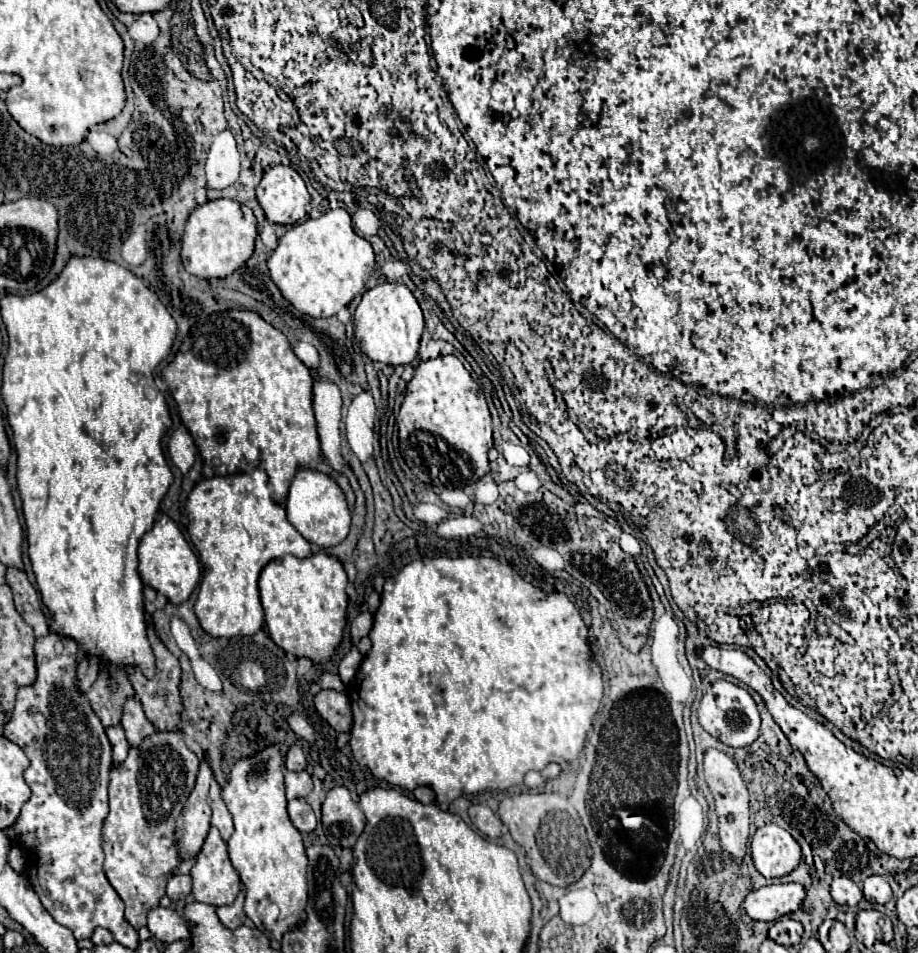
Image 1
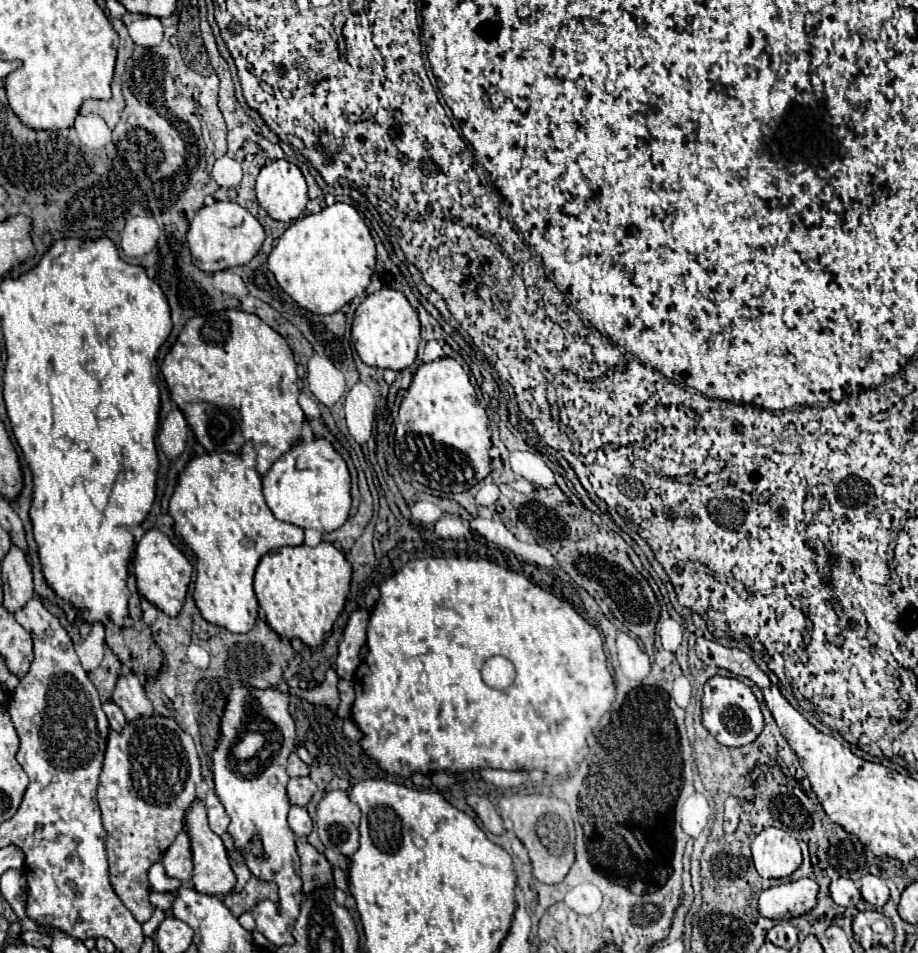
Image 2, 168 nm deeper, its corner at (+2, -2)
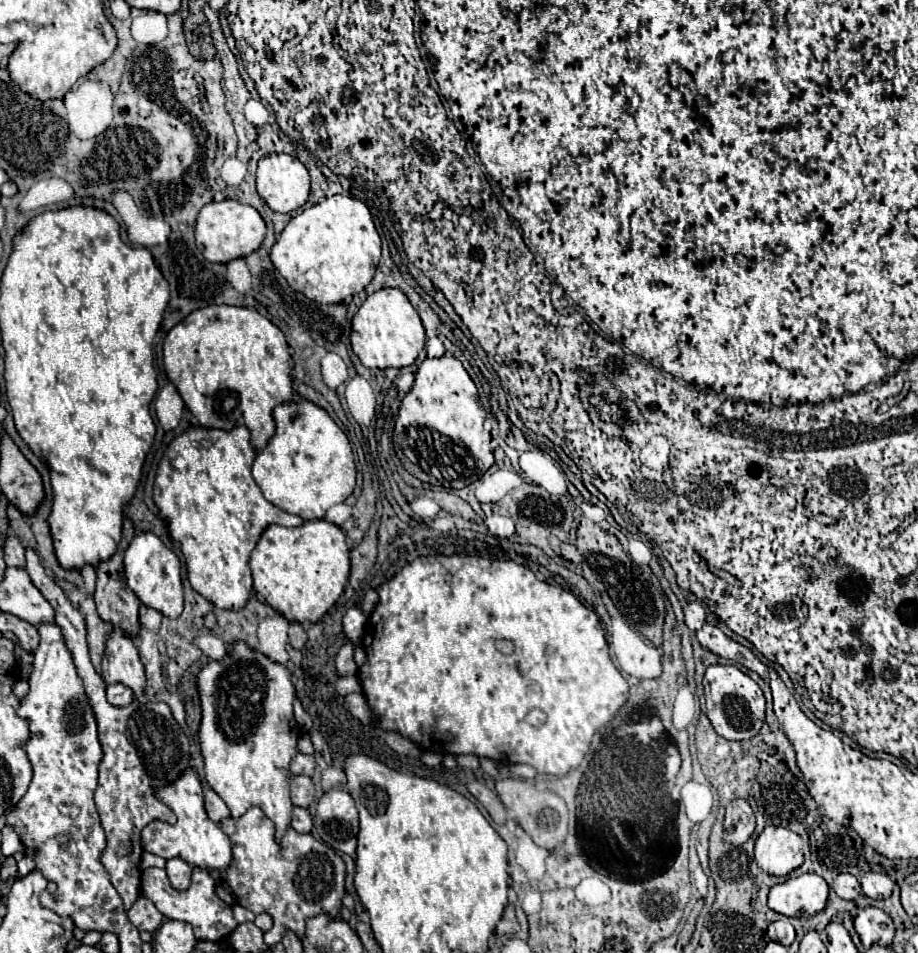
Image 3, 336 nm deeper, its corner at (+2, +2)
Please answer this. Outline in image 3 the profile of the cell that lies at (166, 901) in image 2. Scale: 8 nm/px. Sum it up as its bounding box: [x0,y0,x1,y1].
[129,897,163,931]

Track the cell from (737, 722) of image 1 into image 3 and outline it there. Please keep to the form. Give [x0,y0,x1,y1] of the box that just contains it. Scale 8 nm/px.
[703,665,765,741]

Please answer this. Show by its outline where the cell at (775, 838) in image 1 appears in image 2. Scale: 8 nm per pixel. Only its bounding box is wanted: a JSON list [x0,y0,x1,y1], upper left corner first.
[753,827,801,879]

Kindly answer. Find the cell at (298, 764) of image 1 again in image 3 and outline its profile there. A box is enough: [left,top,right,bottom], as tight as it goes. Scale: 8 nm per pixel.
[291,753,315,775]

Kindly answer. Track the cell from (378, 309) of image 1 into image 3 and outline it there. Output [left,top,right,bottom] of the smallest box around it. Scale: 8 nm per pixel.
[351,287,425,369]

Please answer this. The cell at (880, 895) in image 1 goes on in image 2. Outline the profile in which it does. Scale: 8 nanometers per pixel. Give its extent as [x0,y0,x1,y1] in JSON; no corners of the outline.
[859,875,889,907]

